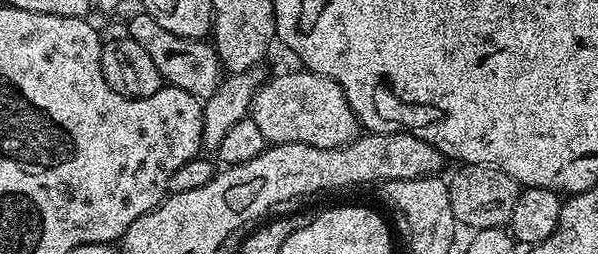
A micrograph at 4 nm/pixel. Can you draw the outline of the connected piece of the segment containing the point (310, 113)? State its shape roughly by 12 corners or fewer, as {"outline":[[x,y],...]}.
{"outline":[[327,76],[270,77],[251,117],[266,143],[339,148],[359,134]]}

